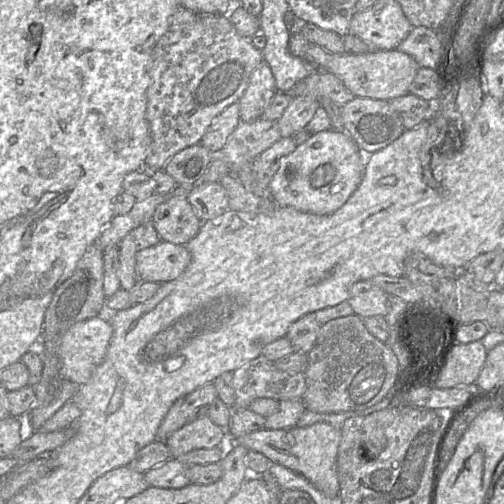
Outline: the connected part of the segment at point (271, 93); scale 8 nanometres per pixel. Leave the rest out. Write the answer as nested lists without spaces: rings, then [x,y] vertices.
[[[263,60],[252,72],[248,87],[238,101],[241,120],[252,122],[261,118],[277,92],[272,70]]]

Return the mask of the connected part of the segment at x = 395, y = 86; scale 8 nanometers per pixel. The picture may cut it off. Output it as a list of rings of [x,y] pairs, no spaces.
[[[392,49],[373,50],[363,54],[334,54],[327,69],[322,71],[334,74],[355,97],[390,101],[409,93],[419,67],[411,56]]]

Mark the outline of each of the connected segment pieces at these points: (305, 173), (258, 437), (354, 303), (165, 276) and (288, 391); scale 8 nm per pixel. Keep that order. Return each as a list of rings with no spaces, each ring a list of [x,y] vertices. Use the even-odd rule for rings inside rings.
[[[334,130],[318,132],[312,135],[312,137],[303,144],[297,146],[297,148],[291,154],[282,159],[279,169],[274,174],[268,186],[270,196],[279,206],[292,206],[300,211],[310,212],[317,215],[332,214],[346,203],[348,198],[352,195],[352,193],[358,188],[359,184],[361,183],[366,170],[366,155],[371,154],[364,154],[363,150],[359,148],[356,142],[346,132],[337,132]]]
[[[318,422],[306,427],[262,429],[235,440],[229,437],[229,440],[245,446],[248,450],[262,453],[271,463],[280,464],[304,476],[326,496],[331,498],[339,496],[337,455],[341,441],[341,429],[336,429],[325,422]]]
[[[360,280],[354,283],[347,301],[355,314],[362,318],[385,316],[390,310],[388,294],[370,280]]]
[[[167,241],[142,249],[136,254],[136,271],[141,281],[164,283],[178,278],[191,262],[184,245]]]
[[[261,355],[233,372],[236,396],[233,412],[248,409],[257,398],[302,400],[306,391],[304,373],[281,371],[274,362]]]

